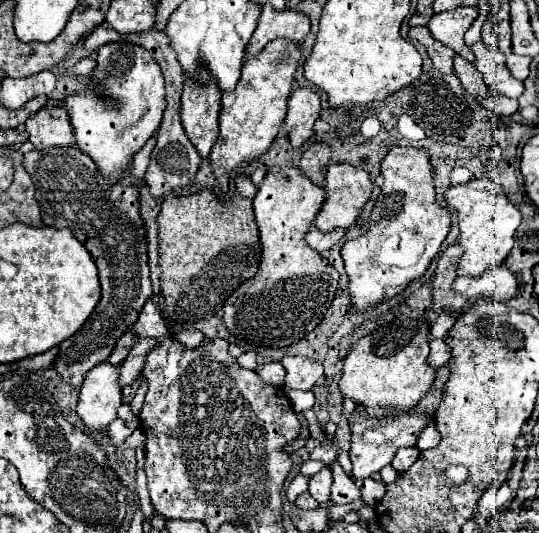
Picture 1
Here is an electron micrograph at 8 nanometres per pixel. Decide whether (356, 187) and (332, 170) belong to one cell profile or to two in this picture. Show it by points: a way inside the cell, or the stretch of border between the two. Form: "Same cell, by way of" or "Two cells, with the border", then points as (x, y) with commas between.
Same cell, by way of (348, 171)

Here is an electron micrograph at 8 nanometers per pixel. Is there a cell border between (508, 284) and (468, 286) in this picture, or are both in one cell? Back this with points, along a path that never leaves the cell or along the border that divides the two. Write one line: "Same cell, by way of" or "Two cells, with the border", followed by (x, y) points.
Same cell, by way of (491, 278)

